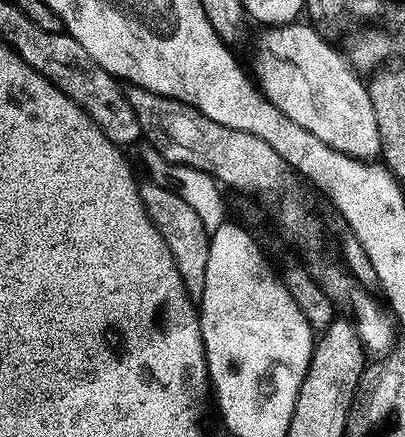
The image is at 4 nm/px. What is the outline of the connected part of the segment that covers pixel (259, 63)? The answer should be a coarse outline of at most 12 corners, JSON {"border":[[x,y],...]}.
{"border":[[309,22],[262,30],[253,79],[334,150],[373,161],[367,81]]}

